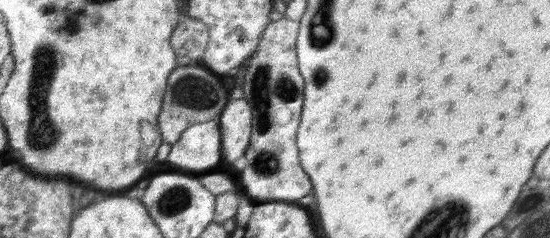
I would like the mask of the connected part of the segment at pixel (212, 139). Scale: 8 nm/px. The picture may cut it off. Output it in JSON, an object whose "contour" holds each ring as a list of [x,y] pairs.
{"contour":[[[219,119],[190,126],[172,145],[168,162],[188,170],[206,170],[210,166],[223,166]]]}

